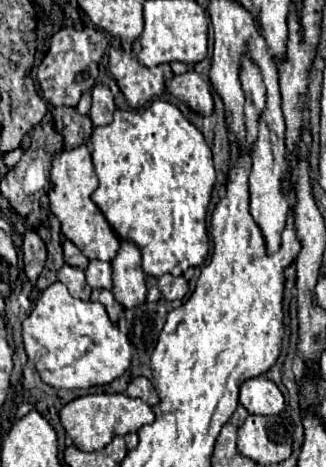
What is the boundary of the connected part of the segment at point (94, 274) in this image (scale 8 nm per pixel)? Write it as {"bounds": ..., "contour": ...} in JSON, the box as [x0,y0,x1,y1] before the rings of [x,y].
{"bounds":[86,261,112,289],"contour":[[[90,261],[90,265],[86,267],[86,281],[92,289],[112,289],[112,269],[110,269],[110,263],[106,261]]]}

